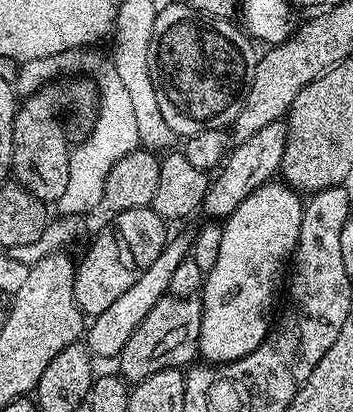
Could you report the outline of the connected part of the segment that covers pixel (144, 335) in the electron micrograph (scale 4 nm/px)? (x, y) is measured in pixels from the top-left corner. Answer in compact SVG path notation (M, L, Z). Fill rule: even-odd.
M165 296L159 300L150 312L140 321L139 326L124 344L116 357L117 373L127 383L142 382L161 370L182 368L193 363L199 357L200 320L202 319L202 299L175 298ZM193 358L195 358L193 360ZM185 362L190 362L186 363Z

